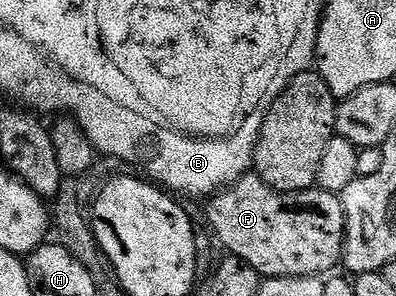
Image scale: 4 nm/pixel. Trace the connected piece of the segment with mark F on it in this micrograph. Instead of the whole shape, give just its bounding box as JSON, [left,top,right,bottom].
[206,173,344,279]

